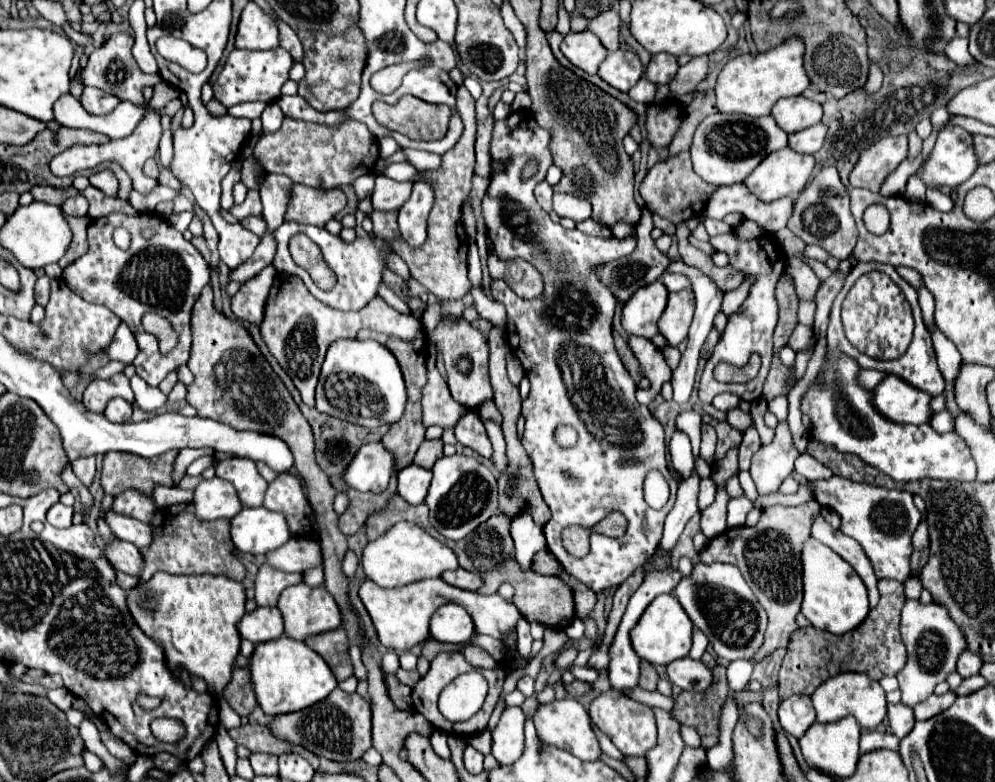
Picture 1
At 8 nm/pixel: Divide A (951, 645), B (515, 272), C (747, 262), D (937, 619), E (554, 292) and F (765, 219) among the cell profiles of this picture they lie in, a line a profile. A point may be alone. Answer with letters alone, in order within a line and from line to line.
A D
B
C
E
F

